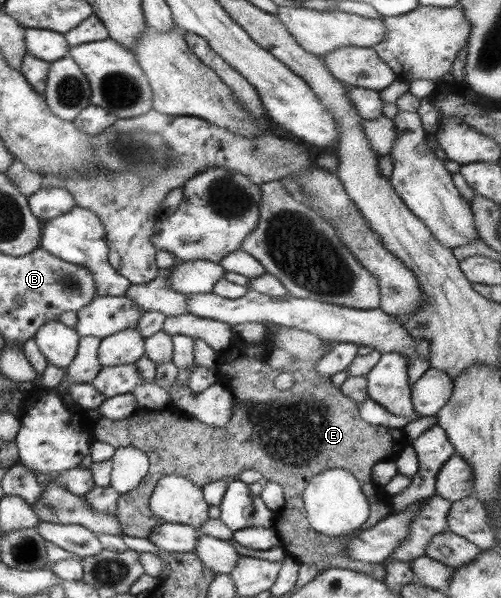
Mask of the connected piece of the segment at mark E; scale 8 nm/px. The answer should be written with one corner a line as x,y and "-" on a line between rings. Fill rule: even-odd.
263,324
270,332
264,341
256,343
244,343
244,341
233,340
226,351
218,354
216,361
216,373
218,381
221,382
234,400
234,409
230,419
224,427
210,427
195,418
186,415
176,407
169,405
162,409
148,410
139,408
130,416
120,420
110,420
100,417
95,421
94,440
110,444
115,449
120,447
132,447
142,451
149,458
149,469
139,486
122,494
116,500
115,519
122,526
125,536
134,538
145,538
153,530
154,526
160,525
159,520
149,510
149,498
158,483
158,479
165,475
176,474
188,480
197,488
212,487
216,481
234,480
240,471
252,469
258,472
264,480
275,483
281,487
282,508
277,512
273,522
281,547
298,564
310,564
316,567
317,572
331,568
342,568
366,574
379,581
384,576
382,564
369,564
350,561
343,554
343,546
349,542
352,535
346,536
323,536
315,532
309,526
305,518
303,508
303,491
307,483
316,474
326,469
344,469
350,472
360,484
361,492
366,497
369,505
368,519
354,532
358,535
360,531
367,530
377,524
380,520
387,518
391,513
389,507
390,497
382,488
371,479
371,470
374,464
380,461
393,459
397,453
406,446
410,446
411,433
405,429
386,428
386,426
374,426
364,422
360,418
358,406
352,399
346,397
341,391
334,387
329,377
318,375
314,366
318,358
322,358
320,351
321,340
302,330
290,327
278,327
278,325
-
282,348
288,350
288,354
294,358
292,363
280,369
272,369
266,361
266,350
-
281,372
292,375
292,385
286,390
277,390
274,387
274,378

